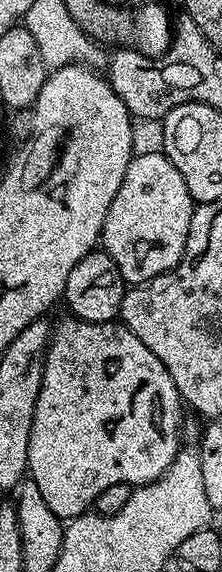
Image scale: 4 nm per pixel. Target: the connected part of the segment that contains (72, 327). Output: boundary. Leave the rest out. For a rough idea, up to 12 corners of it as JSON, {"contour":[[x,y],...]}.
{"contour":[[126,325],[54,326],[27,473],[60,519],[156,481],[185,405]]}

